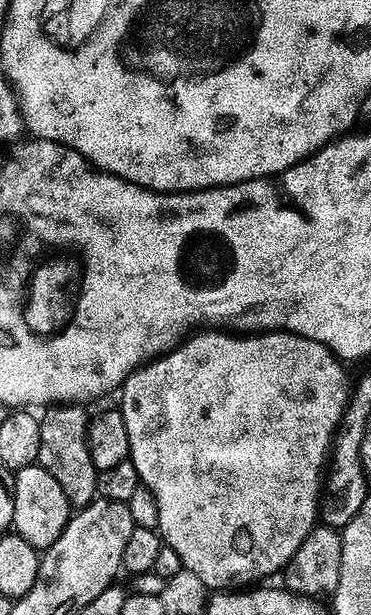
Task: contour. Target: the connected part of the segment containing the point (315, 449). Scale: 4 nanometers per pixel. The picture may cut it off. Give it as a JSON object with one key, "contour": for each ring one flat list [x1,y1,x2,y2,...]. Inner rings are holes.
{"contour":[[205,329,190,334,172,350,134,368,119,388,119,410,127,425,128,462,135,465,142,484,154,494,158,505,156,530,164,546,175,549,182,568,195,573,208,589,245,589,258,581,268,580,265,578,276,571,277,574,284,572,291,557,295,557,295,549,299,549,299,545,303,545,305,538,318,526,323,504,323,476,335,446,335,436,349,405,351,378,345,372,346,364,319,345,319,341,292,335,290,331,233,333,237,335,228,335,225,331,228,330]]}

